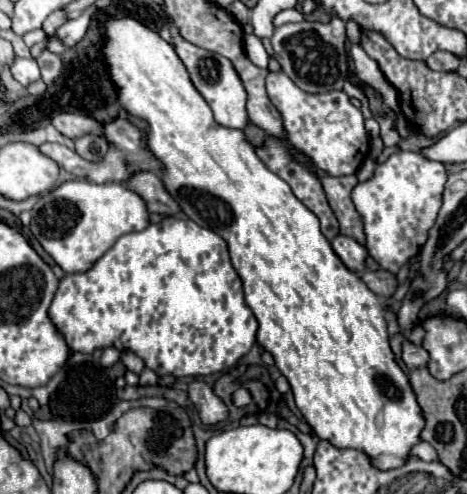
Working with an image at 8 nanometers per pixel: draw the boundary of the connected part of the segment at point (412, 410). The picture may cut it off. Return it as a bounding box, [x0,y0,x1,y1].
[99,16,425,470]

